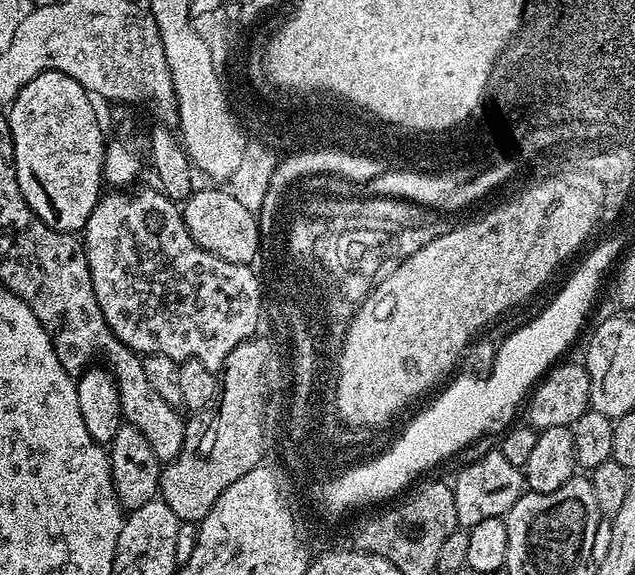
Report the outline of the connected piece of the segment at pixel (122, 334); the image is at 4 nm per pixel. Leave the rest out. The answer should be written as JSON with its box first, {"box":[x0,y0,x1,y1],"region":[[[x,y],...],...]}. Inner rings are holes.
{"box":[82,188,262,370],"region":[[[137,188],[137,193],[128,191],[108,191],[100,198],[100,202],[94,207],[94,211],[90,211],[90,219],[84,224],[82,230],[82,240],[88,251],[88,261],[90,267],[90,279],[94,283],[94,295],[98,299],[98,307],[102,307],[102,315],[106,319],[106,323],[112,329],[120,342],[126,347],[130,347],[141,355],[149,353],[157,353],[158,355],[170,355],[170,359],[184,362],[194,359],[200,360],[206,367],[212,370],[219,370],[223,366],[226,355],[230,355],[230,351],[234,351],[234,347],[238,347],[238,343],[247,341],[248,338],[257,336],[262,320],[262,304],[260,305],[260,289],[262,282],[255,278],[255,271],[252,265],[239,265],[238,263],[230,263],[226,259],[218,259],[218,255],[214,255],[210,251],[206,251],[201,247],[195,239],[190,235],[190,231],[184,222],[184,215],[181,206],[161,193],[159,188],[152,189]]]}

